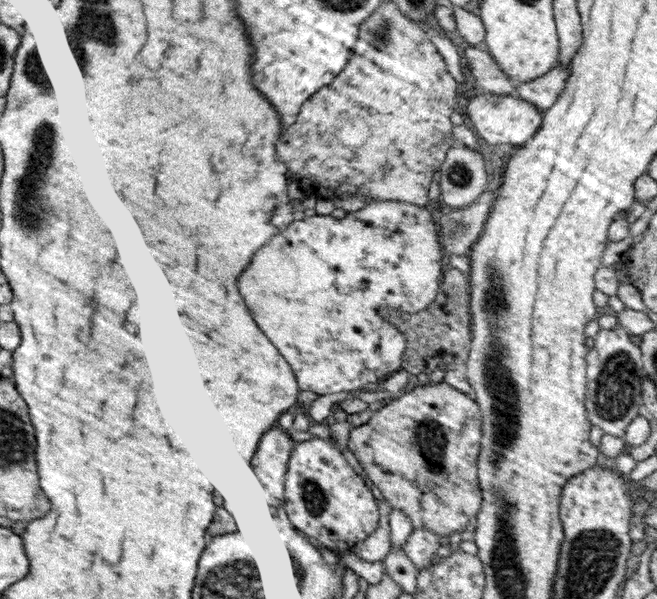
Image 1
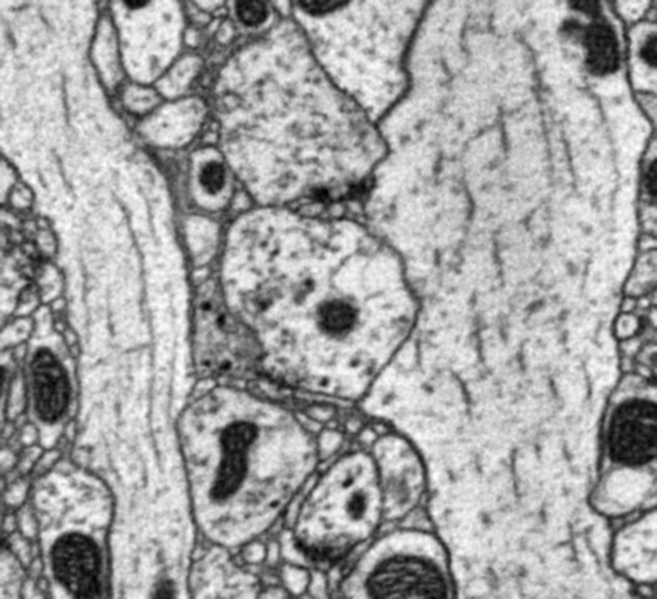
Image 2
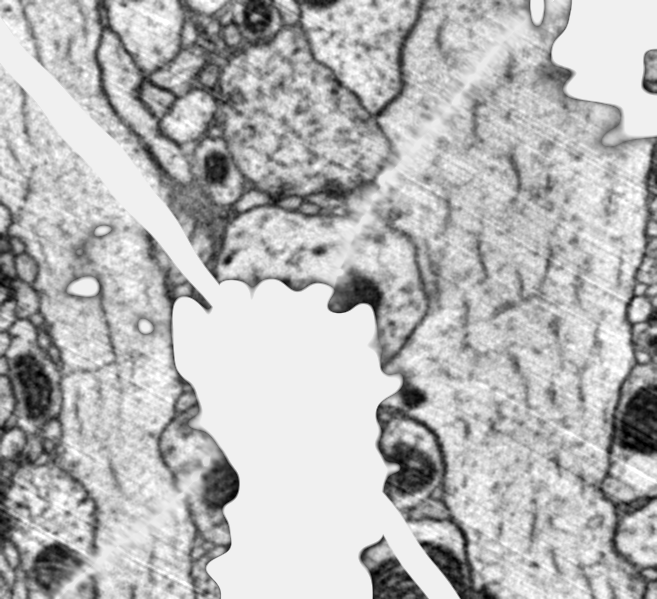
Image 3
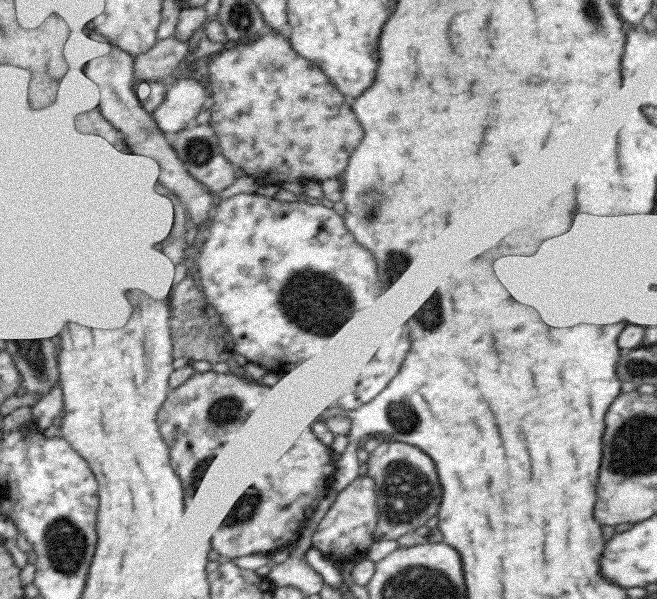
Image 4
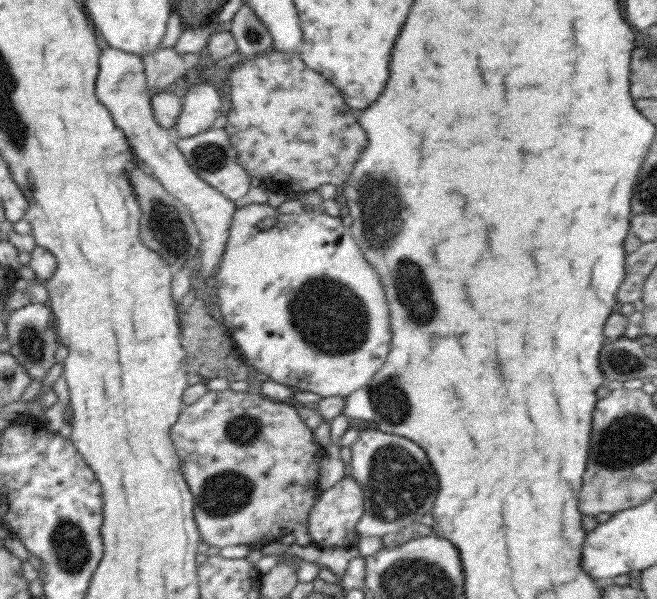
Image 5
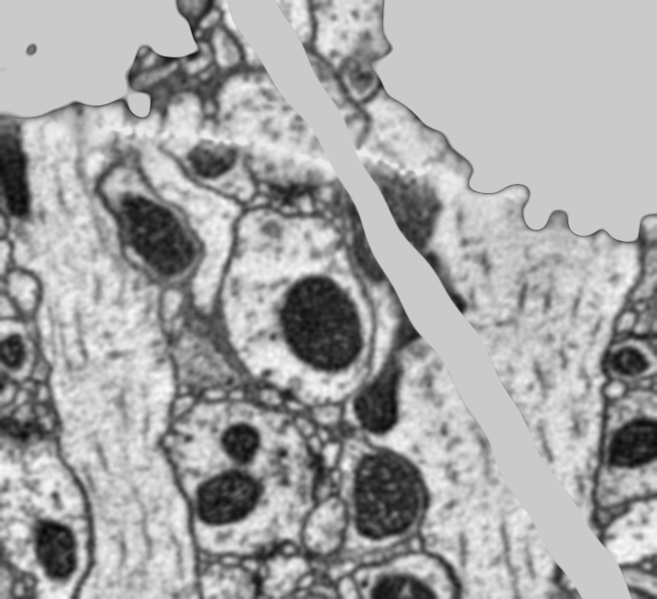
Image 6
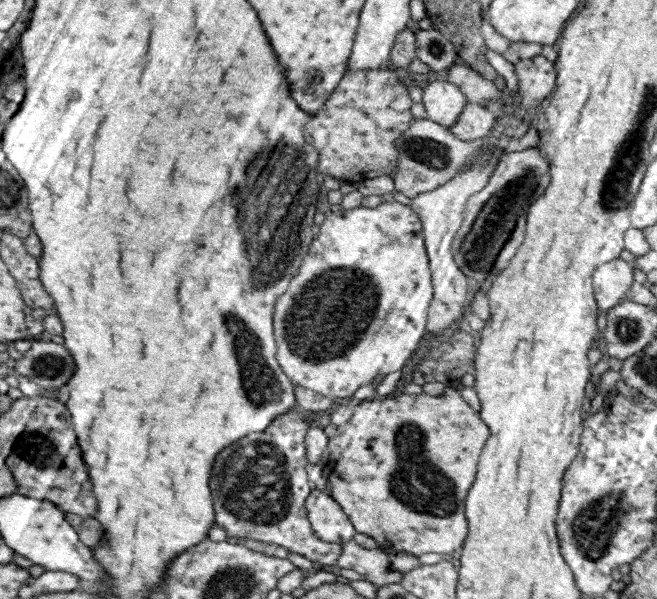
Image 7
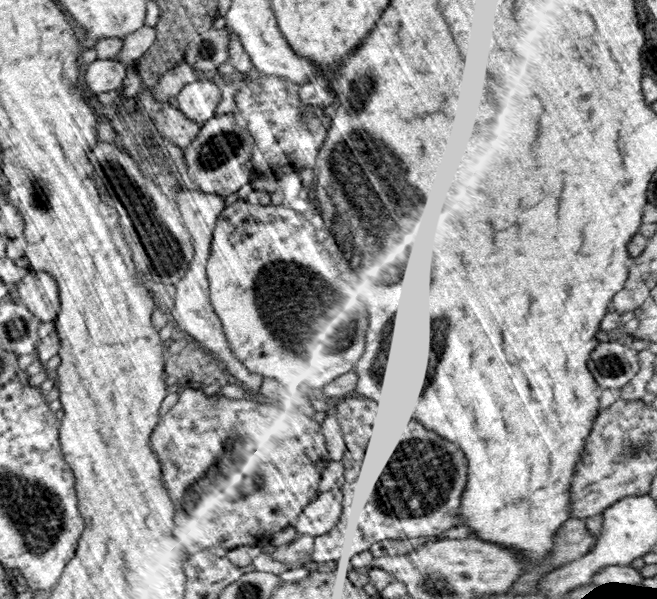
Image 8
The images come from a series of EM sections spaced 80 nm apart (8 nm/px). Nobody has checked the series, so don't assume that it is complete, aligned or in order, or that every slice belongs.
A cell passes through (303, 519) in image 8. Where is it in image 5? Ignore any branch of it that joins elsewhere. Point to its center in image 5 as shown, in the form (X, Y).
(333, 523)

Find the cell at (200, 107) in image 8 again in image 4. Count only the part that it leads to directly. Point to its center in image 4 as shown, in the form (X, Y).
(184, 100)

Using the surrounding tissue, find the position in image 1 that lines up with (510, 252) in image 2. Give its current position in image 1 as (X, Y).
(156, 247)

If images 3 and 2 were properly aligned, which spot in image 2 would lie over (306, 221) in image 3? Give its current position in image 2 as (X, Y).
(301, 222)

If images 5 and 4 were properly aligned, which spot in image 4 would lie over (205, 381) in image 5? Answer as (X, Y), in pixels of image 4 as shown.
(188, 365)

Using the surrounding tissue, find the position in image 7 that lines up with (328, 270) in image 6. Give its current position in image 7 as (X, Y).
(325, 263)

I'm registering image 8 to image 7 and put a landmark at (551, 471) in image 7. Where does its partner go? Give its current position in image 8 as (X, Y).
(86, 471)

